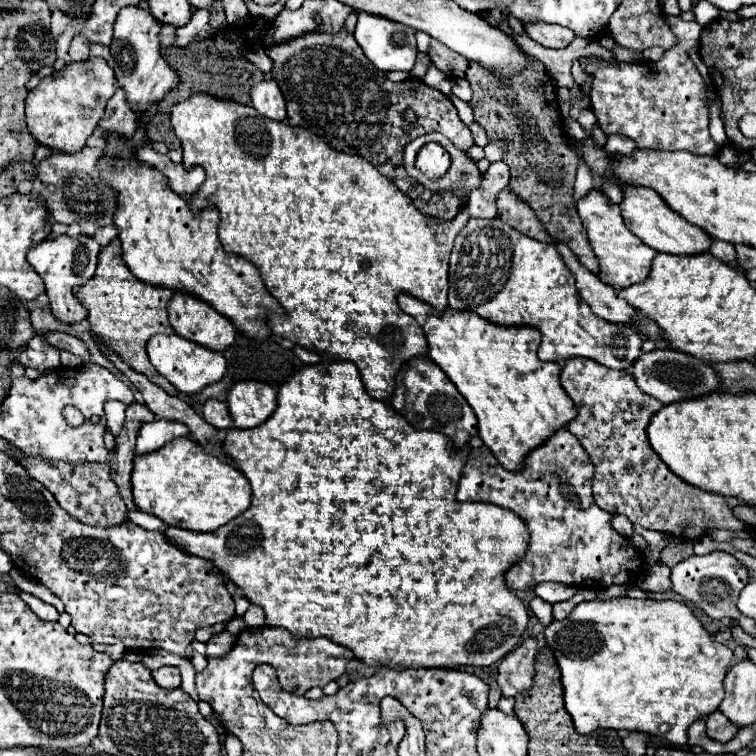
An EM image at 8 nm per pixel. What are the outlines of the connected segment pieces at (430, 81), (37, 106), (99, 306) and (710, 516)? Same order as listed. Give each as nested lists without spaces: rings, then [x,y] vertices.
[[[434,64],[430,66],[430,70],[428,70],[428,74],[422,78],[422,82],[424,82],[426,86],[432,86],[432,88],[444,92],[444,96],[452,98],[452,84],[450,84],[450,78],[448,78],[446,74],[442,74]]]
[[[86,60],[72,62],[64,70],[54,72],[28,92],[26,98],[26,120],[28,130],[38,138],[40,144],[60,150],[64,154],[76,154],[84,148],[86,140],[92,136],[98,120],[104,116],[106,102],[116,92],[116,78],[106,60]]]
[[[114,238],[108,246],[100,250],[96,272],[86,284],[76,288],[76,298],[82,306],[88,310],[88,322],[92,326],[92,332],[110,348],[114,350],[130,368],[144,374],[152,384],[160,386],[168,394],[176,396],[178,390],[172,390],[156,369],[150,364],[146,352],[146,342],[154,334],[172,334],[172,326],[168,322],[168,300],[172,298],[172,292],[160,286],[150,286],[140,282],[128,269],[122,259],[120,240]]]
[[[570,358],[566,360],[562,374],[560,374],[562,388],[568,392],[568,396],[574,400],[578,416],[574,422],[568,424],[568,430],[580,440],[582,448],[590,456],[596,474],[592,478],[592,490],[596,504],[610,512],[610,514],[624,514],[632,524],[640,524],[646,530],[664,532],[668,536],[680,538],[680,540],[696,540],[706,534],[706,530],[724,528],[724,530],[744,530],[746,526],[734,518],[732,510],[726,506],[724,496],[704,492],[700,488],[694,488],[686,484],[682,478],[678,478],[670,468],[656,456],[656,452],[650,448],[650,442],[646,438],[646,426],[650,418],[664,406],[660,400],[644,394],[632,374],[626,370],[615,370],[600,366],[598,362],[592,362],[588,358]]]

